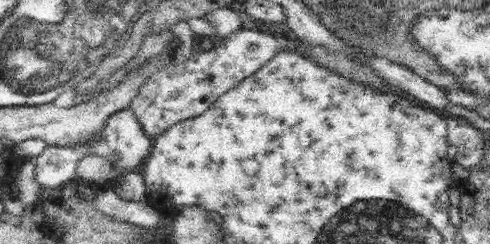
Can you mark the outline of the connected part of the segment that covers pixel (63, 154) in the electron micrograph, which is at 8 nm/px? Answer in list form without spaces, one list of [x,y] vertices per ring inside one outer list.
[[[45,147],[43,152],[35,157],[35,183],[39,192],[43,189],[53,190],[69,183],[75,176],[75,164],[83,156],[81,149],[69,147]]]

